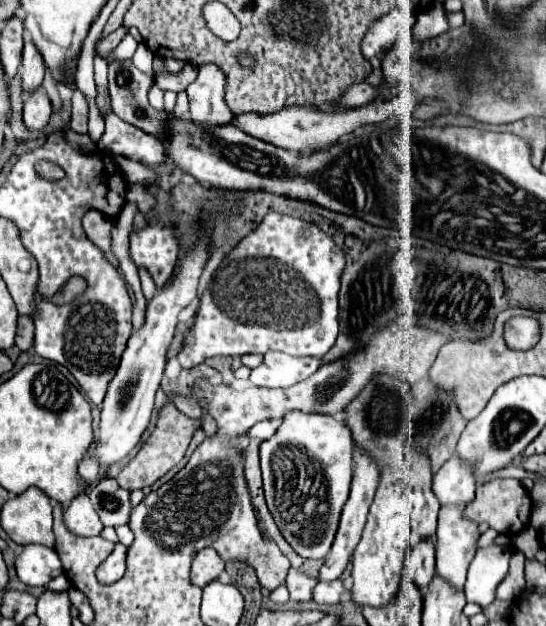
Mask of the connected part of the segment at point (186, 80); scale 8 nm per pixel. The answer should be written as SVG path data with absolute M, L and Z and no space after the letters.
M155 58L153 60L153 70L157 70L155 74L155 84L161 88L161 90L173 90L173 92L181 92L181 90L187 90L187 86L195 80L197 76L197 68L191 66L191 64L185 64L181 68L181 72L169 72L165 70L165 64L163 64L163 58Z

